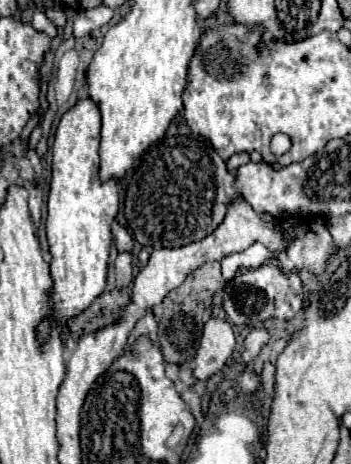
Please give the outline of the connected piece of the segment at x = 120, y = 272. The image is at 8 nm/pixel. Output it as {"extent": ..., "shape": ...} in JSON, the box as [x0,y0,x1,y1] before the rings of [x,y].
{"extent":[116,253,132,289],"shape":[[[120,253],[116,263],[116,283],[122,289],[128,289],[130,281],[132,281],[132,253]]]}

